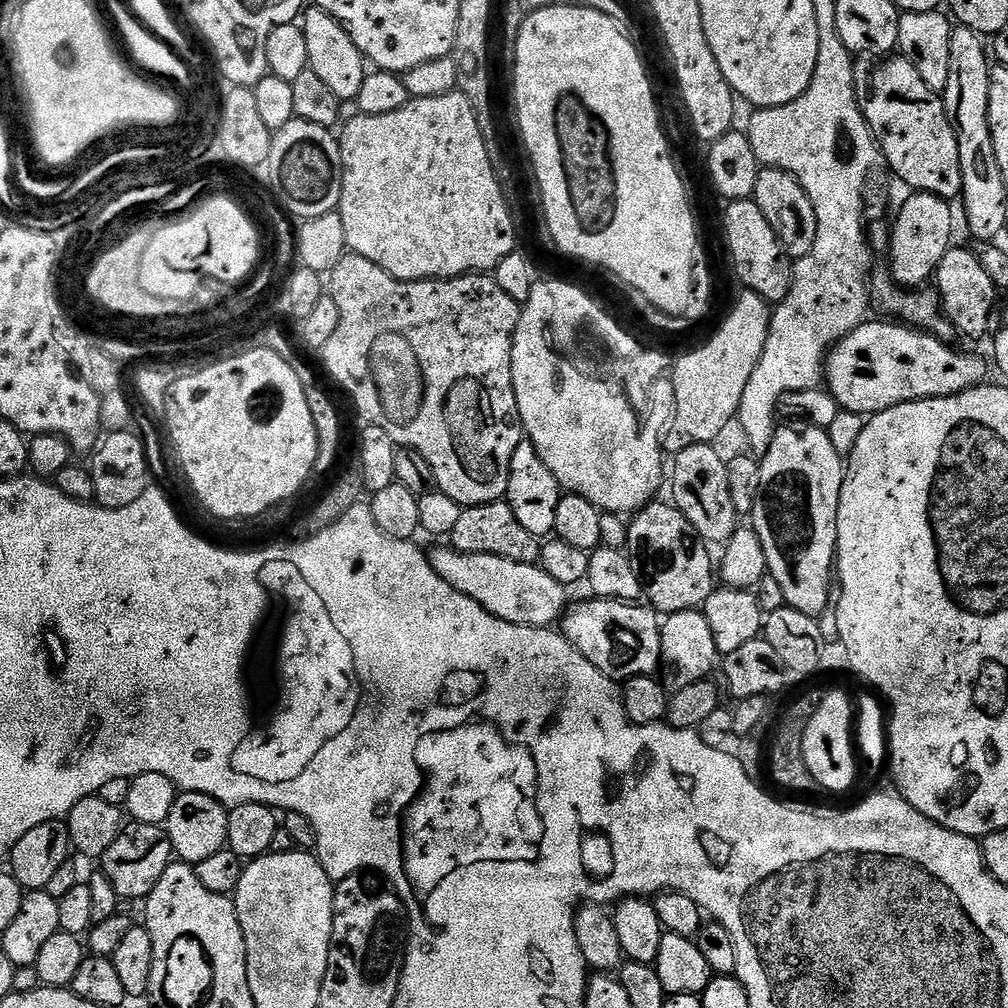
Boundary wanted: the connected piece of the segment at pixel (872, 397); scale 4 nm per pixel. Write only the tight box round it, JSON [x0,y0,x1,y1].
[824,322,989,418]

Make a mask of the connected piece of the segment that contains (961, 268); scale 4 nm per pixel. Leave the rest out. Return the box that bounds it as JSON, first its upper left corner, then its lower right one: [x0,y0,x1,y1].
[934,246,998,340]

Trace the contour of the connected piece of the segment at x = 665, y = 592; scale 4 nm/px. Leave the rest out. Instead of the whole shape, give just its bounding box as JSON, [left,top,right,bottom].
[627,502,714,613]

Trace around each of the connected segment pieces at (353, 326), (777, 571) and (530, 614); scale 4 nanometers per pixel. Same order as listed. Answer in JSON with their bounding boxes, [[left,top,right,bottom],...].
[[323,254,525,506],[750,422,846,617],[430,546,569,628]]

